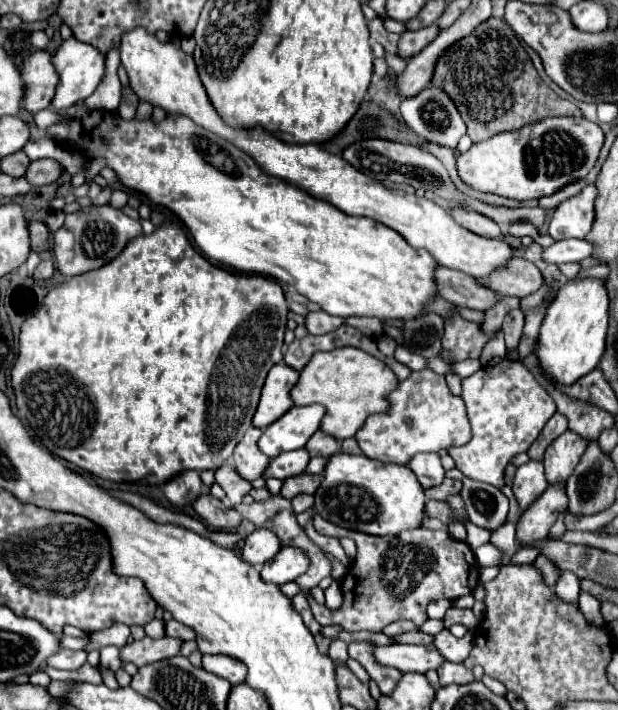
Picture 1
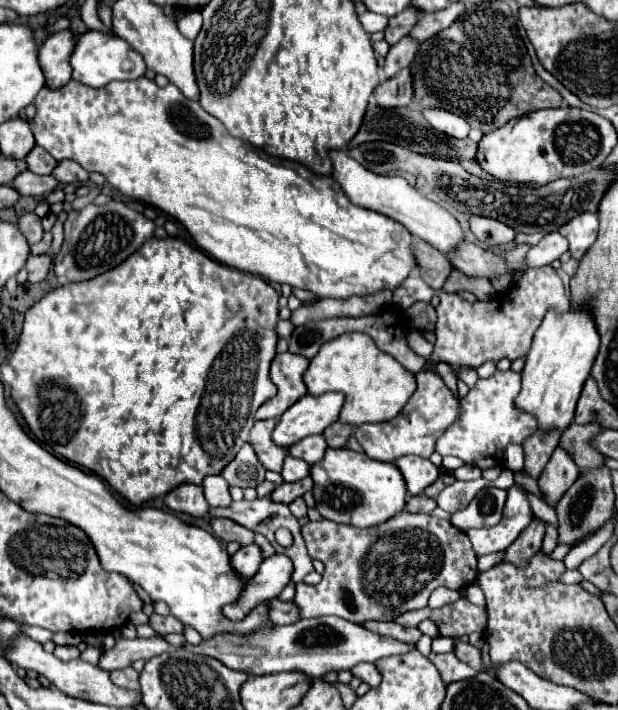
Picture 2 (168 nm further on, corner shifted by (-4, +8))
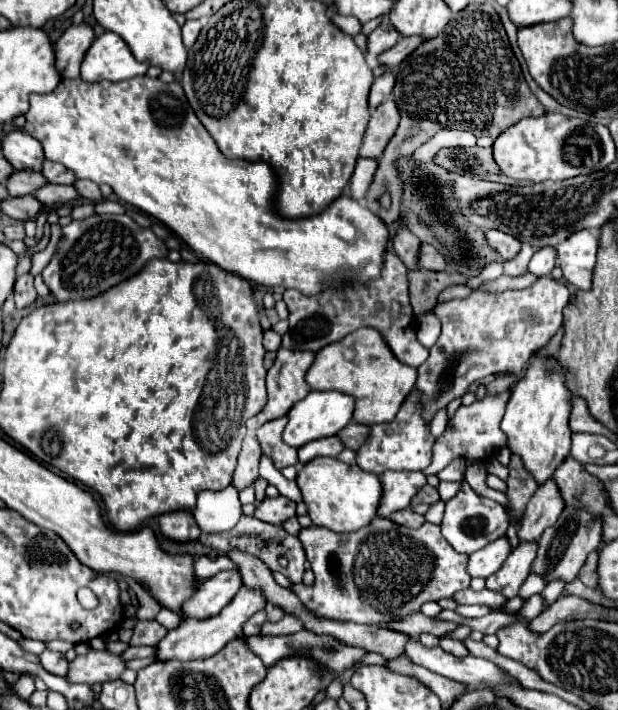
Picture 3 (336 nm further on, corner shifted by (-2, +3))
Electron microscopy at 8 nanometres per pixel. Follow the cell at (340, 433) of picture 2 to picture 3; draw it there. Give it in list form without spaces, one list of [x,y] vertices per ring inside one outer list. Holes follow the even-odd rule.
[[[349,422],[349,426],[345,426],[345,430],[341,430],[341,434],[337,434],[337,438],[341,438],[345,442],[345,448],[357,450],[365,442],[367,434],[369,434],[369,426]]]

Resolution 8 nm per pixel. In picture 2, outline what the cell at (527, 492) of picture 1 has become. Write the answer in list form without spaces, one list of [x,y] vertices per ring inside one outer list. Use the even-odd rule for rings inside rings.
[[[511,487],[507,493],[509,493],[509,497],[507,497],[503,519],[499,525],[491,527],[491,529],[467,531],[477,557],[505,551],[519,537],[519,533],[531,523],[533,513],[531,513],[527,497],[525,497],[525,489]]]

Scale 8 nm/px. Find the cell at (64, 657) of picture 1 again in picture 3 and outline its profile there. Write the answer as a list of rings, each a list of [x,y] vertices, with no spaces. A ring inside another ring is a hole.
[[[45,650],[43,654],[39,654],[39,658],[41,658],[43,668],[49,670],[51,674],[61,674],[61,676],[63,676],[63,674],[67,674],[67,670],[69,670],[69,662],[67,662],[65,654],[61,654],[61,652]]]

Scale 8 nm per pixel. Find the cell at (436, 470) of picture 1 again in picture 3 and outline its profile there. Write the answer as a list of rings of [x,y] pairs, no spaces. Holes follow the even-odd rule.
[[[393,470],[381,474],[383,500],[379,506],[379,516],[389,516],[395,510],[403,510],[411,504],[411,498],[427,484],[423,472]]]

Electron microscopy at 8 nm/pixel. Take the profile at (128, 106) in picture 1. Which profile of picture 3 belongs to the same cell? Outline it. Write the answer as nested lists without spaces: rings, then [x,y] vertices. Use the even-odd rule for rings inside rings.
[[[105,32],[89,46],[81,64],[81,78],[85,78],[85,82],[121,82],[143,76],[147,68],[149,64],[137,62],[117,34]]]

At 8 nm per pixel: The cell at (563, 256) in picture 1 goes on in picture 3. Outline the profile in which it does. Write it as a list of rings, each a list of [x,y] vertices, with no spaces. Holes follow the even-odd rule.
[[[547,246],[541,248],[539,252],[533,254],[531,262],[529,262],[529,272],[535,276],[549,276],[551,270],[555,268],[555,260],[557,260],[557,250]]]

